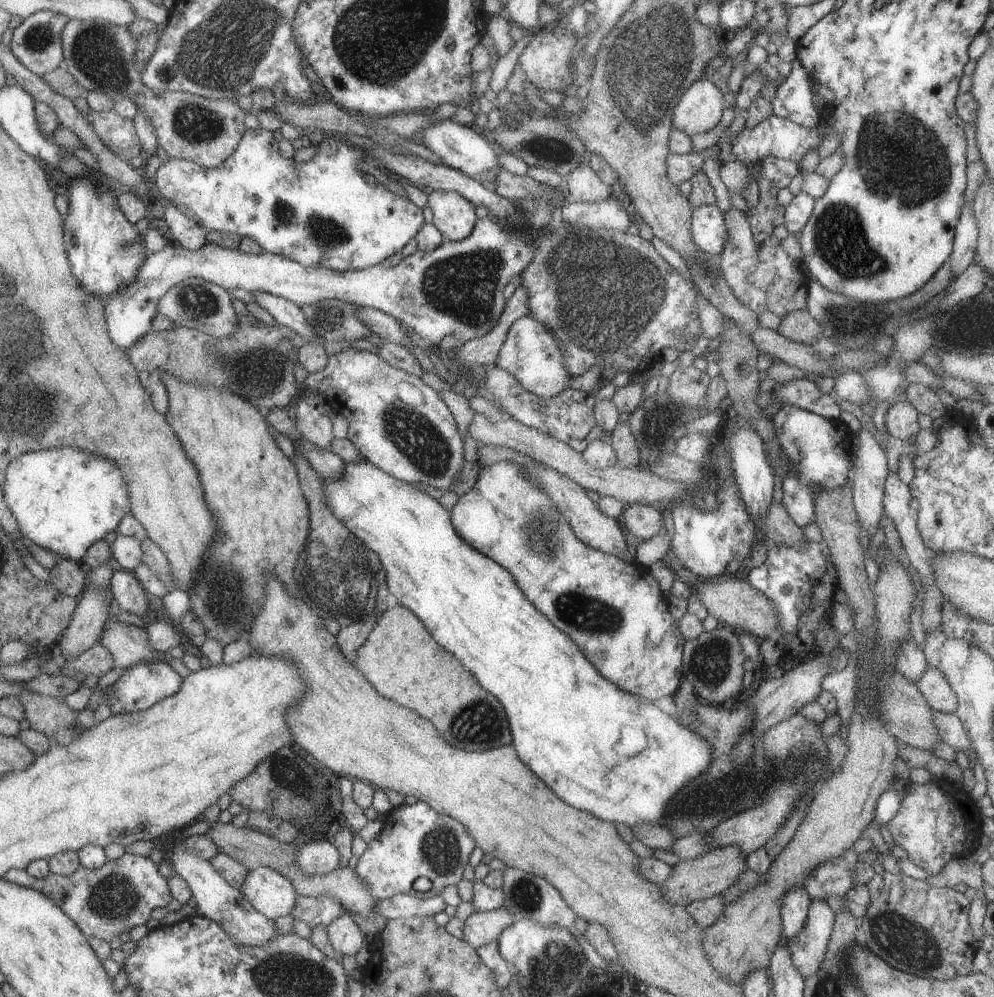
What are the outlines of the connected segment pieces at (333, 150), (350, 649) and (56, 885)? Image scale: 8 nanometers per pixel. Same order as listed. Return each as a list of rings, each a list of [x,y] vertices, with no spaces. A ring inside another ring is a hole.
[[[264,128],[258,130],[248,129],[243,136],[241,143],[238,144],[237,150],[232,156],[230,156],[224,164],[219,167],[205,168],[195,164],[194,162],[185,159],[170,159],[167,163],[163,163],[155,174],[155,186],[158,187],[158,191],[164,199],[170,202],[174,206],[185,207],[192,213],[196,214],[198,218],[198,224],[204,228],[207,232],[224,232],[224,234],[236,234],[241,238],[249,238],[254,240],[264,252],[272,252],[272,254],[278,254],[278,256],[284,256],[284,258],[292,261],[296,261],[306,268],[328,268],[334,271],[345,272],[357,269],[366,269],[381,265],[381,263],[395,255],[397,252],[401,252],[412,238],[416,237],[418,230],[422,228],[422,224],[425,224],[423,209],[418,208],[414,202],[407,197],[402,198],[394,192],[390,192],[388,188],[385,188],[383,184],[370,186],[364,178],[366,172],[359,169],[360,163],[369,162],[371,165],[377,165],[371,161],[369,155],[365,150],[358,151],[347,145],[345,140],[336,139],[330,134],[326,134],[322,142],[318,145],[318,151],[310,161],[296,162],[293,158],[284,158],[279,150],[279,142],[274,139],[273,132],[268,132]]]
[[[374,608],[372,614],[364,621],[341,628],[336,634],[338,648],[340,648],[342,656],[350,660],[350,664],[356,665],[356,650],[366,642],[366,638],[374,629],[376,622],[376,608]]]
[[[125,853],[118,860],[108,860],[98,869],[80,866],[70,876],[50,873],[44,878],[34,878],[25,869],[12,869],[4,874],[4,879],[16,886],[41,891],[86,937],[108,942],[137,926],[146,925],[155,908],[164,908],[174,900],[167,879],[160,874],[156,864],[148,856],[134,853]]]

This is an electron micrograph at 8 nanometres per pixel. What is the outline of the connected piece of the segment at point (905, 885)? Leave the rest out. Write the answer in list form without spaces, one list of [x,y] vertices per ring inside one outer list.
[[[885,871],[876,874],[867,886],[871,902],[863,917],[862,938],[865,940],[862,940],[862,946],[866,946],[870,952],[874,952],[895,970],[921,978],[953,980],[978,972],[973,965],[977,950],[974,947],[973,932],[968,921],[971,902],[965,894],[957,892],[954,887],[930,886],[926,881],[915,880],[903,873],[890,874]]]

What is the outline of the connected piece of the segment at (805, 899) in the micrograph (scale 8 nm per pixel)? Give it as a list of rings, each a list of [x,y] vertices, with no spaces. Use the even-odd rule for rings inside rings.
[[[792,886],[782,898],[782,927],[783,935],[792,940],[806,926],[806,918],[812,902],[803,886]]]

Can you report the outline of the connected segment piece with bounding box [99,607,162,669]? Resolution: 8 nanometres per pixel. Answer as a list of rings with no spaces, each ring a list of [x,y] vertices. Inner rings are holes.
[[[117,607],[112,608],[99,640],[99,643],[112,654],[114,667],[126,669],[140,662],[152,663],[162,652],[150,646],[147,630],[116,620],[117,613]]]

